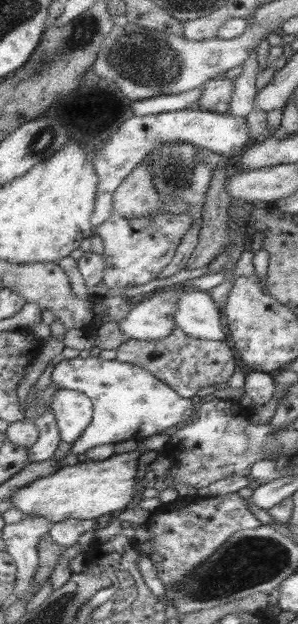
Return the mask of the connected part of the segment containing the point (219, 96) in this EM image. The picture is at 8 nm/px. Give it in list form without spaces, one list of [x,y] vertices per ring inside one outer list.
[[[225,76],[210,78],[203,85],[196,107],[217,114],[229,113],[234,83]]]

